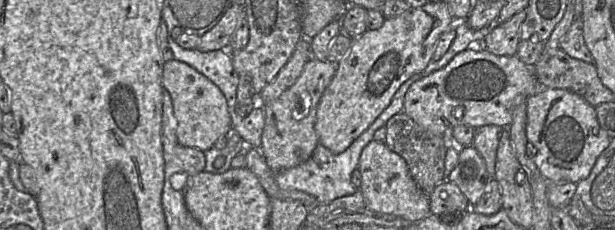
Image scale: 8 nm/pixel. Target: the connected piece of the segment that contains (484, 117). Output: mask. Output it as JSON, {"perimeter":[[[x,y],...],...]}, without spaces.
{"perimeter":[[[469,48],[456,54],[442,69],[417,80],[405,95],[403,112],[428,131],[447,139],[451,129],[458,125],[478,128],[484,125],[509,127],[514,108],[541,91],[543,87],[537,80],[533,69],[525,65],[518,56],[497,56],[488,51],[474,51]]]}

